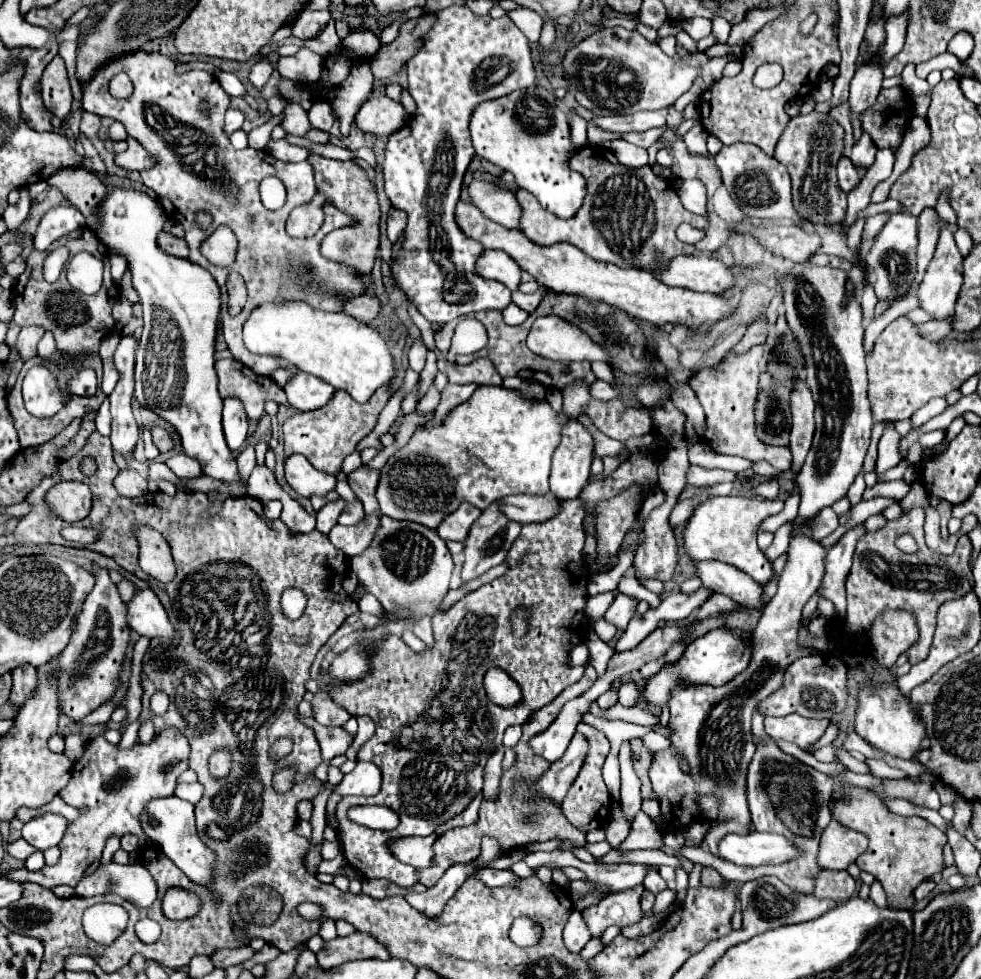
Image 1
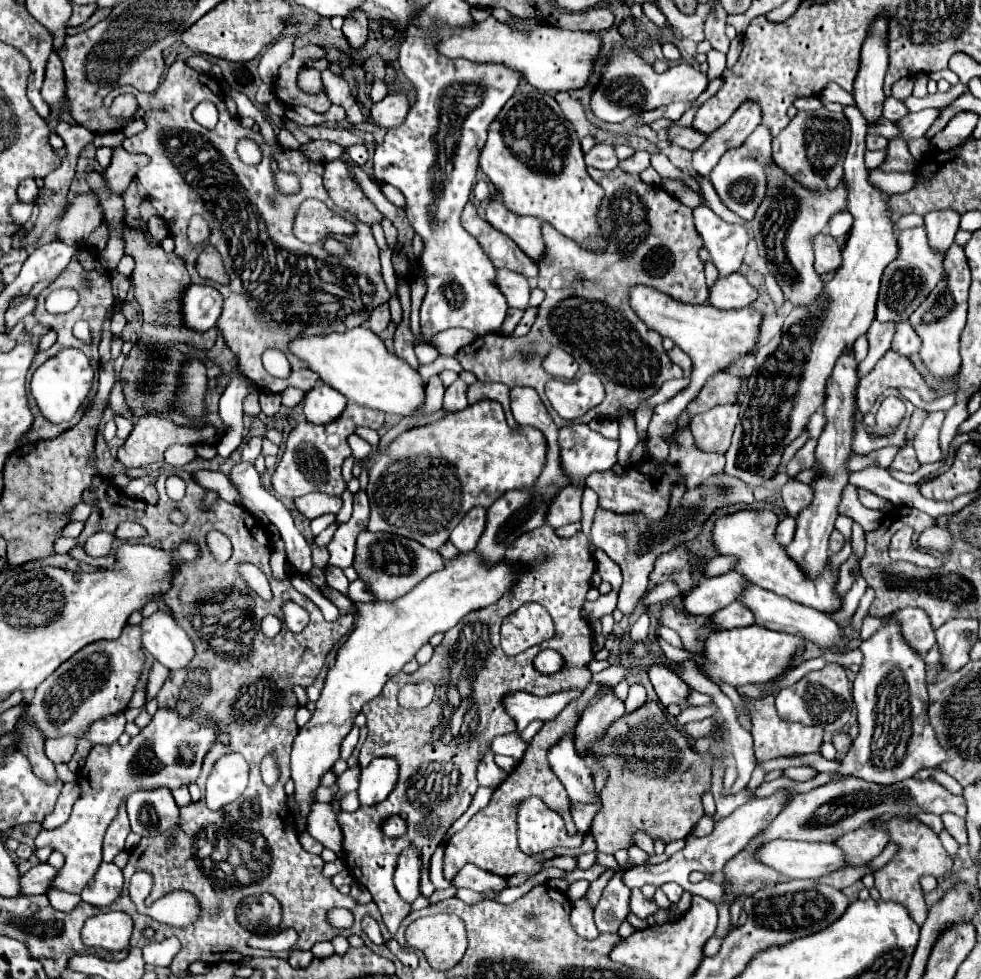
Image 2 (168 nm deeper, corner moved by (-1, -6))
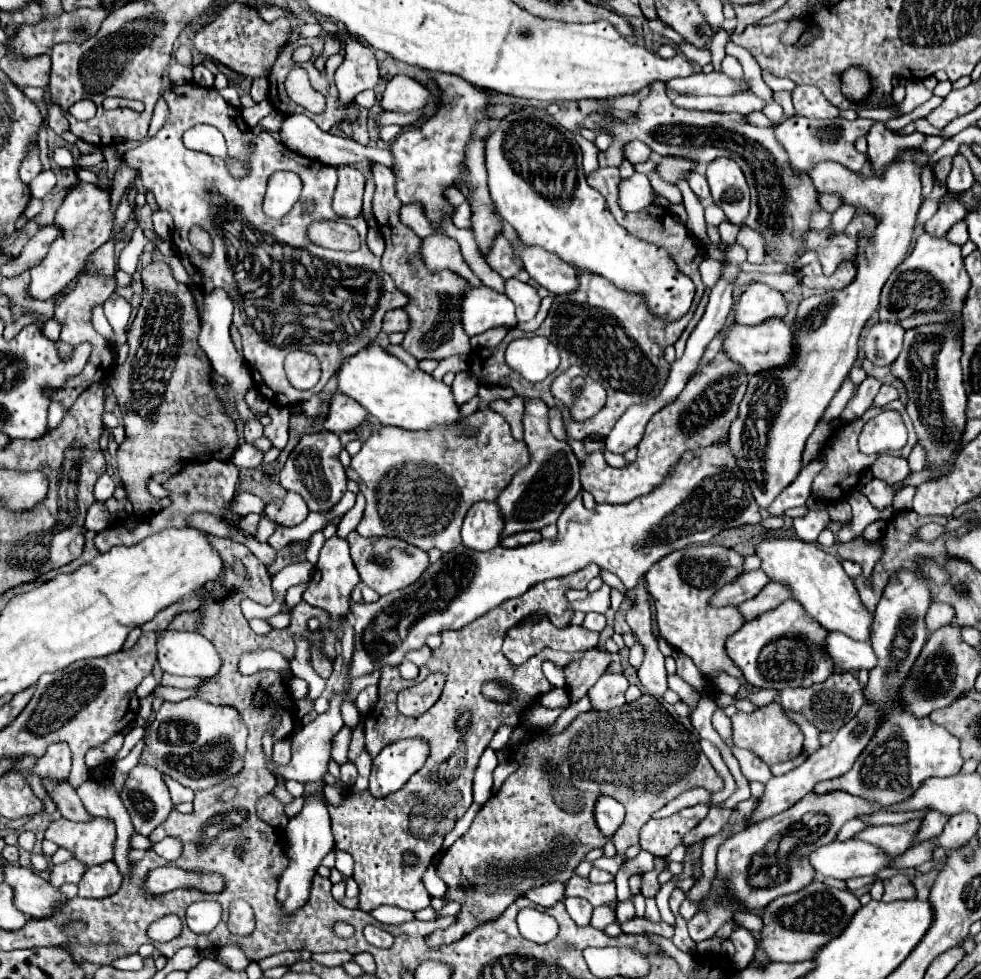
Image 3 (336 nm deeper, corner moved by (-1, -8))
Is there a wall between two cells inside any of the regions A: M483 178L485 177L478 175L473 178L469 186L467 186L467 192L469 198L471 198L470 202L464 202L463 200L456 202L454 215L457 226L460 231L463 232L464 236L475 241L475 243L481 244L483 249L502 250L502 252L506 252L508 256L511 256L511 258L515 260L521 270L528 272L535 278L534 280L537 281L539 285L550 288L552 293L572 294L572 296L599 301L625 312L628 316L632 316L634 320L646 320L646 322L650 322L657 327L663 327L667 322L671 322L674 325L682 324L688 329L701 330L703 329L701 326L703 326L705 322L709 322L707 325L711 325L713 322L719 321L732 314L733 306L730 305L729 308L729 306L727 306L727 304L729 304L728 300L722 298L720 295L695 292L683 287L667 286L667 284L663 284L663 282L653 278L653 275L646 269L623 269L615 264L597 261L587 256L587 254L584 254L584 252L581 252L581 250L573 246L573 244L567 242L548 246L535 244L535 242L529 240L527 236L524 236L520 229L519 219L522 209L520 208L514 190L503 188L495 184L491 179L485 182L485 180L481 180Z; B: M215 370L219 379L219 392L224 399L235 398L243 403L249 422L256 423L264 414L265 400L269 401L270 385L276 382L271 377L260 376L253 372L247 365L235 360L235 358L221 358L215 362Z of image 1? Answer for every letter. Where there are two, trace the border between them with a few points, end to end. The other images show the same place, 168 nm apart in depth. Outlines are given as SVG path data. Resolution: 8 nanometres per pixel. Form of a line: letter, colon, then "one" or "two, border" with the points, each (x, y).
A: two, border (469, 203), (472, 203), (483, 214), (497, 223), (519, 229)
B: one

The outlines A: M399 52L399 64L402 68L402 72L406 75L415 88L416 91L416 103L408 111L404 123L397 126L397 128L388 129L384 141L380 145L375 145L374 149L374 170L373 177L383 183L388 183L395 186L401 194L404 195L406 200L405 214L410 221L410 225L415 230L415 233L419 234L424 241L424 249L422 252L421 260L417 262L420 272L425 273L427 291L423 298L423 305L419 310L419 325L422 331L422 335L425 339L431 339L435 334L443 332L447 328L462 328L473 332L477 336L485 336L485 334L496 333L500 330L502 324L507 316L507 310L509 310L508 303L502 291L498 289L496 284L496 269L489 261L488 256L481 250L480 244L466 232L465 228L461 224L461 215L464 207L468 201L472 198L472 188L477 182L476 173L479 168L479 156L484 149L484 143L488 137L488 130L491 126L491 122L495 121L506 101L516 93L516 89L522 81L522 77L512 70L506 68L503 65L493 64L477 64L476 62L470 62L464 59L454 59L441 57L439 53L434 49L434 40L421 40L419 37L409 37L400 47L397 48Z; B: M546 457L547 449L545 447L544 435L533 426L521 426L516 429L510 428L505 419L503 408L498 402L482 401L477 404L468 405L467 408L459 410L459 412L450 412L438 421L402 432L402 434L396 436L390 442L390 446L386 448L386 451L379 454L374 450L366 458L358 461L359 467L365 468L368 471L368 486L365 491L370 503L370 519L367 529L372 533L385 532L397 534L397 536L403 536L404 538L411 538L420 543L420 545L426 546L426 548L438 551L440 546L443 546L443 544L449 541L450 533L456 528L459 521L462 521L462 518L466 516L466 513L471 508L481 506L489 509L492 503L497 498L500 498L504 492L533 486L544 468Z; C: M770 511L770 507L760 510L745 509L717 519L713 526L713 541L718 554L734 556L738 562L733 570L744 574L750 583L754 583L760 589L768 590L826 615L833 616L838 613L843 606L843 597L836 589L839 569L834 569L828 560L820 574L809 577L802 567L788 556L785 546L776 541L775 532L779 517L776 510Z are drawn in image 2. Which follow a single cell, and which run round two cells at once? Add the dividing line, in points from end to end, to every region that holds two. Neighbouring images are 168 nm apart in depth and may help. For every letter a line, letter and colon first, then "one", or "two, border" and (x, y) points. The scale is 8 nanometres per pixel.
A: one
B: one
C: one

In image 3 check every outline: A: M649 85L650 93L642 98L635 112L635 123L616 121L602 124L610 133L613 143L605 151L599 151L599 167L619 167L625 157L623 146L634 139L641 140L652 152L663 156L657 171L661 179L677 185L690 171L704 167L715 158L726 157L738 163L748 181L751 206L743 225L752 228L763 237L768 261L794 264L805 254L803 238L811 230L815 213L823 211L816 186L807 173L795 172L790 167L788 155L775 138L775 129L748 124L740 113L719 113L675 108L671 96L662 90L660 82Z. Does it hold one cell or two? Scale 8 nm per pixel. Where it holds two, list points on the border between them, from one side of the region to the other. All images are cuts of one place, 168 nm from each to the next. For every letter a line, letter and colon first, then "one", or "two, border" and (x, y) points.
A: two, border (663, 157), (671, 155), (691, 159), (698, 166)

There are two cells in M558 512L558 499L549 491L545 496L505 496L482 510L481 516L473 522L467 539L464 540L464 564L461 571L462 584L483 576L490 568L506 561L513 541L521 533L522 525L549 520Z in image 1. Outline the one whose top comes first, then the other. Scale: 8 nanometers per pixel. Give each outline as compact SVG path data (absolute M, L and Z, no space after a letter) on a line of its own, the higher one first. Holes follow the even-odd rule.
M550 491L545 496L505 496L496 503L508 520L521 525L549 520L558 512L558 499Z
M497 503L490 504L486 510L482 510L481 516L473 522L469 529L467 539L464 540L464 564L461 571L462 584L467 584L483 576L490 568L506 561L513 541L521 533L521 524L508 520L499 511Z

